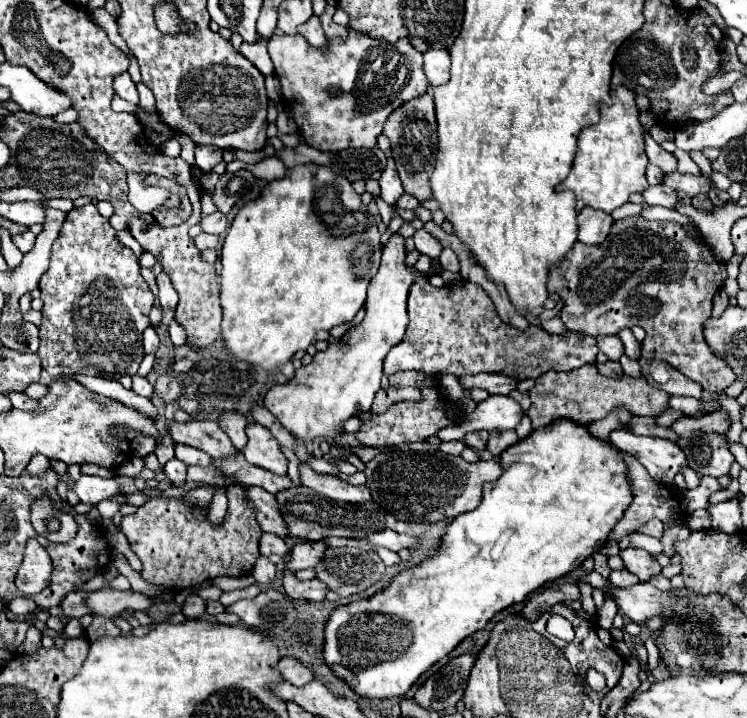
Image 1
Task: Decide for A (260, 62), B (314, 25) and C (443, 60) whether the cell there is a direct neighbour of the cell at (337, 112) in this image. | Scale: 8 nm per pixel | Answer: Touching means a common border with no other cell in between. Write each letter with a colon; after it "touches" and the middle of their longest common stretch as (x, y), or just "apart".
A: touches (270, 56)
B: touches (310, 44)
C: touches (424, 72)

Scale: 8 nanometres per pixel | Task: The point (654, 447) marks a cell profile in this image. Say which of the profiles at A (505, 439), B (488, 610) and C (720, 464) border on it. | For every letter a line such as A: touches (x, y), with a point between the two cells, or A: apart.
A: apart
B: touches (613, 446)
C: touches (684, 456)

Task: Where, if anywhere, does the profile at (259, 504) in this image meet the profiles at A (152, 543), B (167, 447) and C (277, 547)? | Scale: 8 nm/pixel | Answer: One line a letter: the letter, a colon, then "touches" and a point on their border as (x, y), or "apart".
A: touches (253, 508)
B: apart
C: touches (274, 533)

